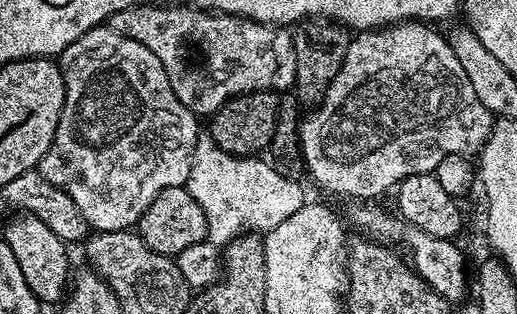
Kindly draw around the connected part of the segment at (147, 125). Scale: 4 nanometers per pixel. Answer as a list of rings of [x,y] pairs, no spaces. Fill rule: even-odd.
[[[110,25],[94,27],[89,29],[89,33],[77,37],[77,41],[73,41],[73,45],[69,45],[59,54],[57,62],[65,81],[65,101],[61,109],[57,133],[37,169],[41,173],[41,177],[45,177],[45,181],[49,181],[49,185],[57,185],[57,189],[61,189],[65,193],[69,193],[69,197],[73,197],[73,202],[77,204],[77,209],[81,209],[88,228],[94,229],[96,232],[132,230],[145,213],[145,209],[149,209],[149,205],[153,205],[153,197],[157,197],[157,193],[161,193],[161,189],[182,187],[186,184],[191,172],[195,146],[201,137],[200,120],[185,105],[181,105],[177,93],[173,93],[173,85],[169,85],[169,77],[165,73],[165,69],[161,69],[161,61],[157,61],[157,57],[153,53],[149,53],[149,49],[145,49],[145,45],[140,45],[138,41],[117,33]]]

